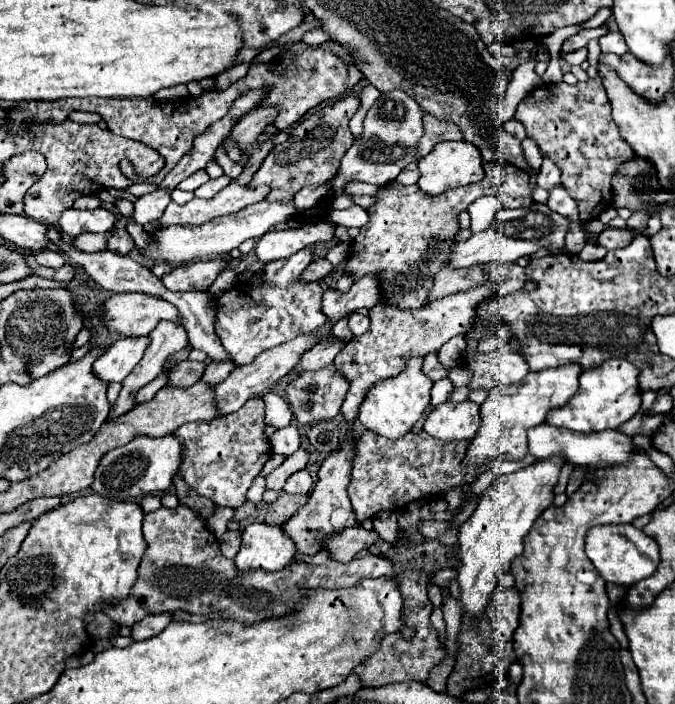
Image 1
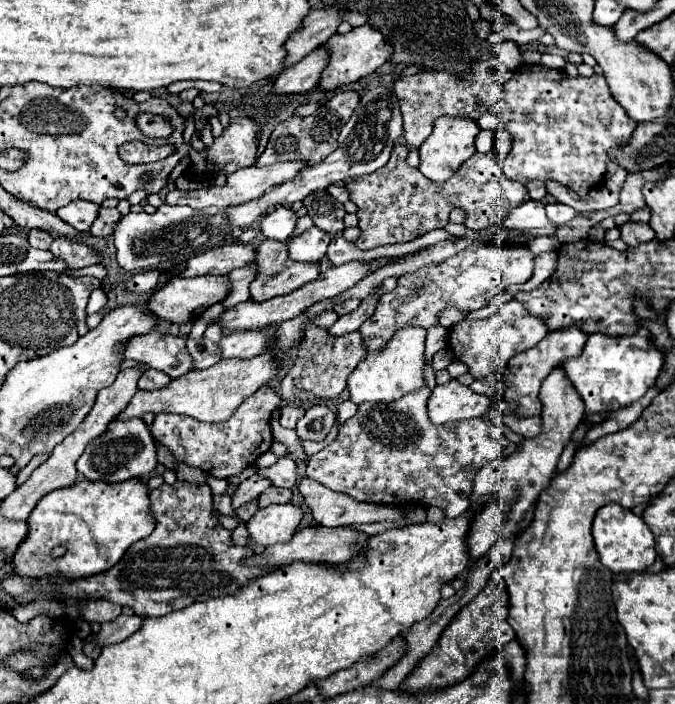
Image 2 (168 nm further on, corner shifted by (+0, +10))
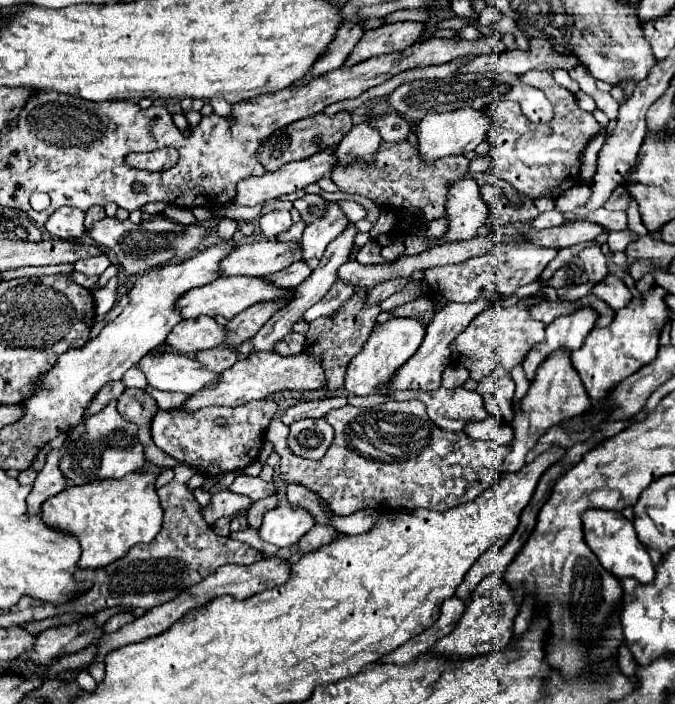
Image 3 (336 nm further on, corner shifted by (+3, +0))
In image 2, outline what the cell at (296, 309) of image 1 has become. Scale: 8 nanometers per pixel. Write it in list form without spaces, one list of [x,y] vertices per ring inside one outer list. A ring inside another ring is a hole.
[[[314,225],[296,239],[288,241],[288,257],[294,261],[320,261],[326,255],[330,241],[332,235]]]

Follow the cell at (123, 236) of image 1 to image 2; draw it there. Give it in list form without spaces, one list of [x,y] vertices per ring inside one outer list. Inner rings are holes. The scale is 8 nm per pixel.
[[[100,207],[98,217],[96,217],[96,221],[92,223],[92,227],[90,227],[90,233],[92,233],[92,235],[98,235],[98,237],[108,237],[108,235],[112,235],[112,225],[116,225],[118,219],[120,219],[118,209]]]

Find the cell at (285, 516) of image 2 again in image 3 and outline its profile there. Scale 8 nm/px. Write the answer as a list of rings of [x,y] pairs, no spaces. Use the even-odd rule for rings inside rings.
[[[275,507],[265,513],[259,527],[259,537],[277,547],[289,547],[297,543],[311,527],[315,525],[313,517],[299,507]]]

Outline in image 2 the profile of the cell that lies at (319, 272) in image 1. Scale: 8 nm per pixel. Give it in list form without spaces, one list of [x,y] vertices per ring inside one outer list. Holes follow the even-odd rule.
[[[264,239],[260,243],[254,265],[258,265],[260,273],[250,283],[252,301],[288,295],[320,275],[320,265],[290,261],[284,257],[284,243],[276,239]]]

